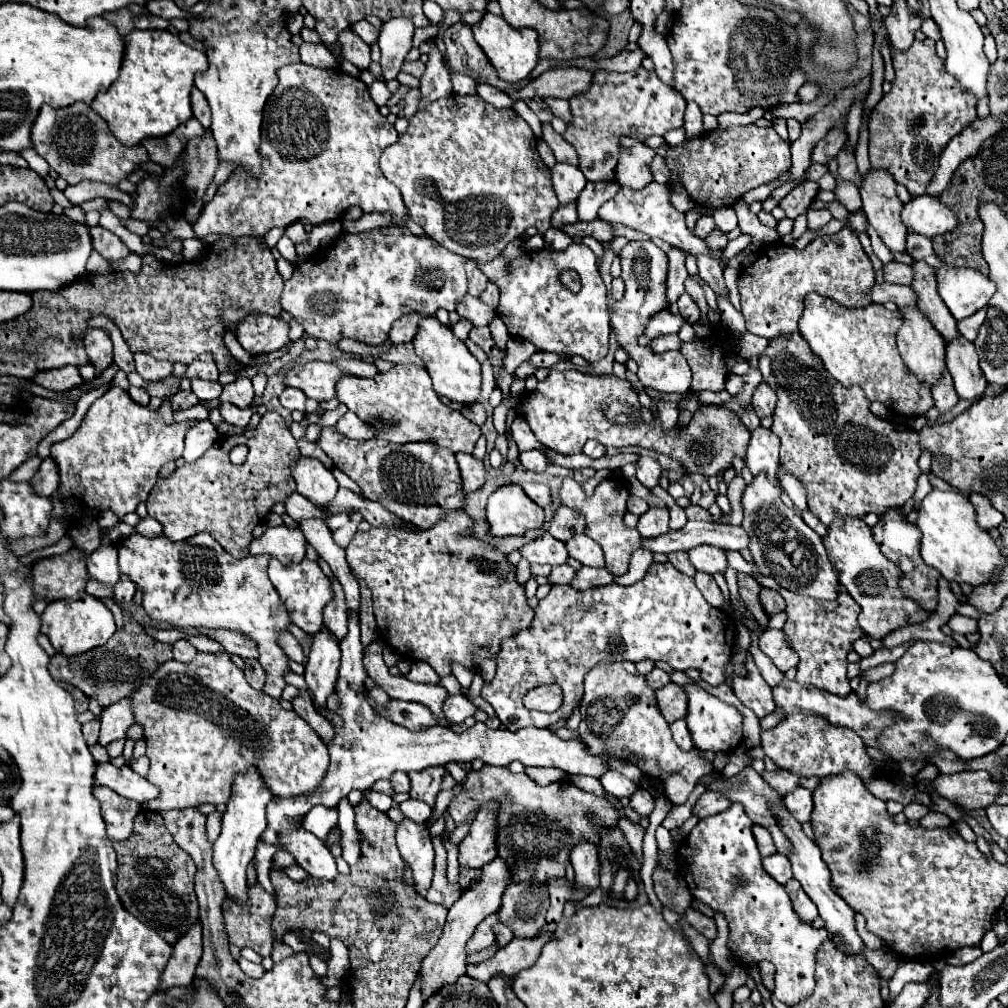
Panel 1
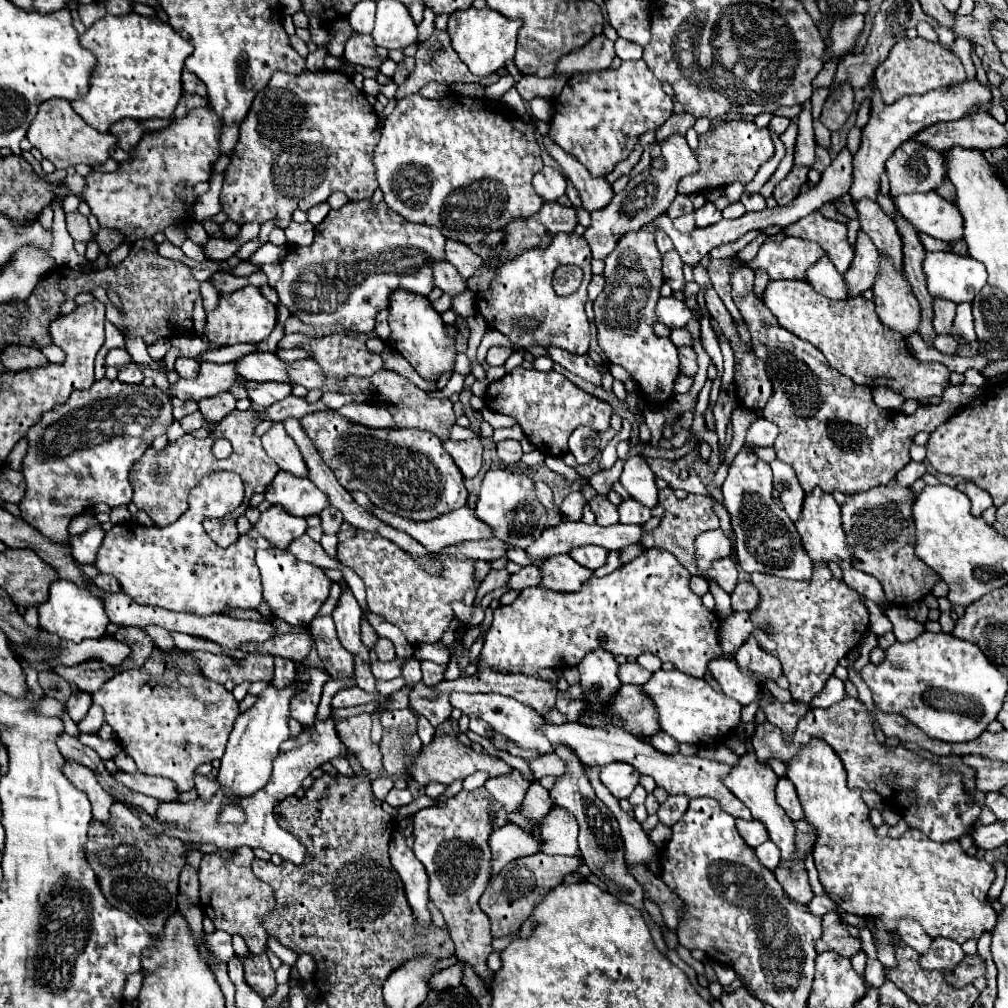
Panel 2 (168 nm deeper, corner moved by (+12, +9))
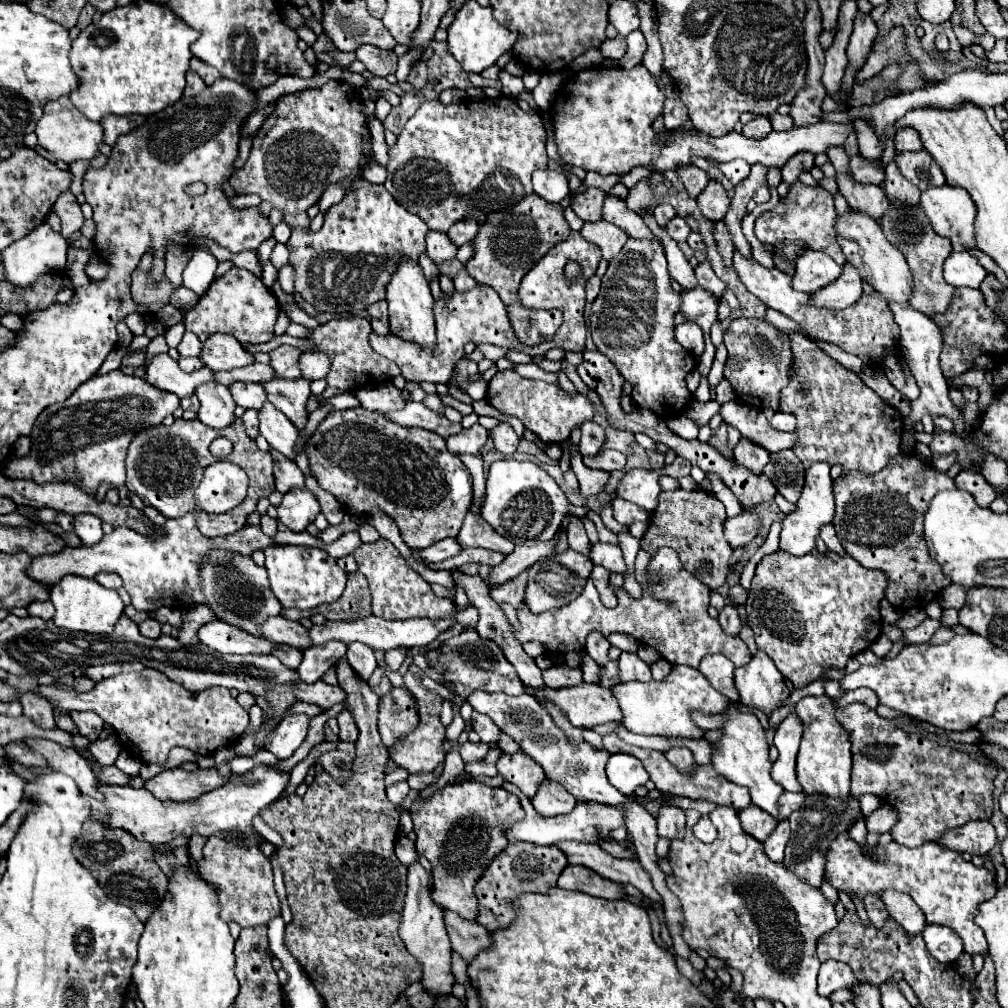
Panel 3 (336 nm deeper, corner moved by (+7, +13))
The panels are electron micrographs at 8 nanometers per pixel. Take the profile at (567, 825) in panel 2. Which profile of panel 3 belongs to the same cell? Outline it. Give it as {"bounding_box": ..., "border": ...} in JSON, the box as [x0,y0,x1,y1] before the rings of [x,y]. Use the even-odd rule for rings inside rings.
{"bounding_box":[532,780,576,816],"border":[[[542,780],[536,796],[532,798],[532,806],[542,816],[556,816],[556,814],[568,814],[576,806],[576,798],[568,794],[560,784],[554,784],[552,780]]]}

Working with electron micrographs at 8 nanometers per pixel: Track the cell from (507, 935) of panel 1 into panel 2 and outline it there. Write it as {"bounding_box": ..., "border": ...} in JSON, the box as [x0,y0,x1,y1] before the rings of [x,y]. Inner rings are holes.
{"bounding_box":[413,788,493,984],"border":[[[483,788],[473,792],[461,790],[455,798],[449,798],[441,806],[431,806],[419,810],[415,820],[415,844],[413,852],[423,862],[431,888],[429,896],[435,906],[443,912],[445,924],[451,928],[451,938],[457,948],[457,958],[469,964],[485,984],[493,984],[493,972],[487,968],[485,960],[491,954],[491,924],[479,908],[479,898],[489,884],[489,846],[487,838],[491,834],[489,820],[491,796]]]}

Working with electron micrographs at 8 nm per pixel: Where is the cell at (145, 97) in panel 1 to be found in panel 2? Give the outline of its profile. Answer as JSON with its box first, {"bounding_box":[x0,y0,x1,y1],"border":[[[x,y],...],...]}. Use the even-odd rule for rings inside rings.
{"bounding_box":[73,14,193,132],"border":[[[139,14],[111,16],[97,20],[87,32],[81,34],[81,44],[97,56],[97,68],[91,74],[91,86],[87,96],[73,100],[73,110],[95,130],[109,132],[109,128],[121,118],[149,120],[149,118],[171,118],[173,110],[181,98],[181,72],[185,58],[193,52],[193,46],[183,40],[169,24],[159,18],[145,18]]]}

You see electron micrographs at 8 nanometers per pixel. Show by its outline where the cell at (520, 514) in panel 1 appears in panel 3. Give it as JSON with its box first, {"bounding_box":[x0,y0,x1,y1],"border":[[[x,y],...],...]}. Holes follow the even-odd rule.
{"bounding_box":[482,460,586,546],"border":[[[500,460],[490,466],[488,480],[486,480],[486,504],[482,508],[482,518],[504,538],[514,542],[516,546],[520,544],[532,544],[538,540],[550,540],[558,528],[562,526],[564,518],[574,514],[574,516],[584,516],[586,508],[572,506],[564,492],[558,488],[558,484],[534,462],[516,462],[516,460]]]}

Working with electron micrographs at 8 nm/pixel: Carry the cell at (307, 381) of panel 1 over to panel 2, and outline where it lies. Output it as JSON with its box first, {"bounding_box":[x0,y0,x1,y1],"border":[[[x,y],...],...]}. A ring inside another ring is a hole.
{"bounding_box":[235,352,291,382],"border":[[[253,352],[235,362],[237,374],[247,378],[247,380],[257,380],[257,382],[289,382],[289,368],[291,362],[281,360],[273,352]]]}

